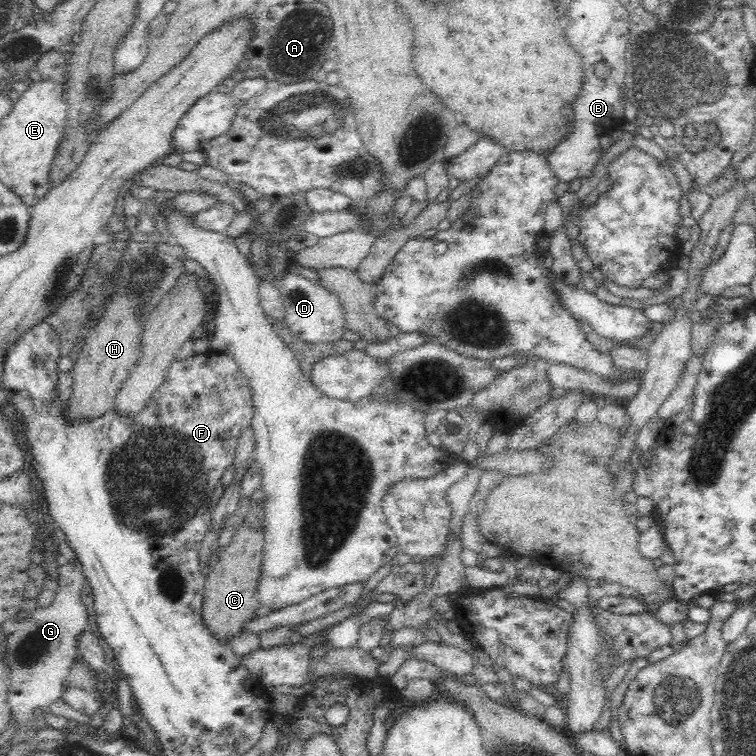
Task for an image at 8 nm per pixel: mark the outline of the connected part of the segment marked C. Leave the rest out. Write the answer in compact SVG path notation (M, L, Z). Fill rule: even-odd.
M243 522L237 526L230 544L221 548L221 554L215 566L206 569L205 598L202 618L208 629L222 643L226 638L243 630L243 622L254 617L254 611L261 607L256 599L256 581L259 579L263 561L265 530L253 528Z

